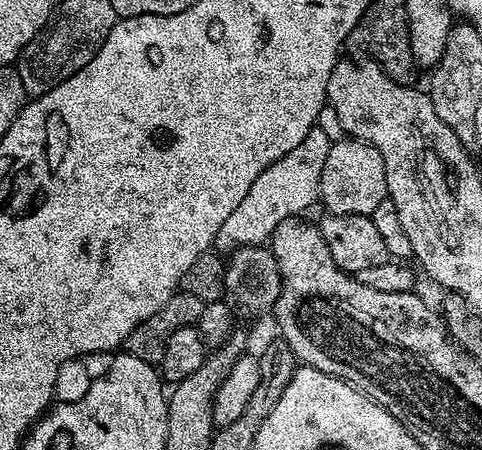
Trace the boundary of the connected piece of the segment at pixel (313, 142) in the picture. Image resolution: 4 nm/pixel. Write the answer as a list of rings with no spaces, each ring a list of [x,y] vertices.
[[[315,126],[306,136],[306,140],[298,144],[298,148],[286,152],[282,159],[270,164],[270,168],[266,168],[266,172],[262,172],[262,176],[258,176],[258,180],[250,184],[250,192],[246,192],[242,204],[238,204],[238,208],[234,208],[230,216],[226,216],[226,224],[218,228],[215,249],[220,252],[231,252],[242,246],[259,246],[267,243],[274,228],[278,228],[282,220],[303,215],[308,212],[304,210],[310,209],[314,204],[317,205],[322,168],[326,165],[326,156],[330,156],[332,143],[326,133]]]

